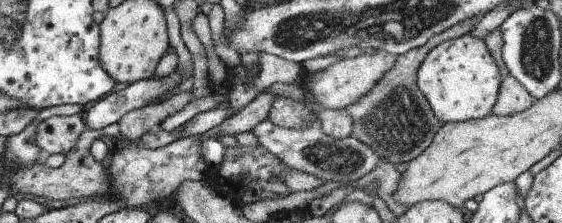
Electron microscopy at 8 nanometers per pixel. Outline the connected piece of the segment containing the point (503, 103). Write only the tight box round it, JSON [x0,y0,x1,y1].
[492,76,534,116]

